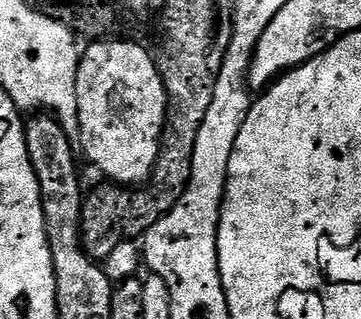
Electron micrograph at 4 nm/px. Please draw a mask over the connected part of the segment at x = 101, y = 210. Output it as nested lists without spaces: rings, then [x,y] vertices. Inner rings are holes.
[[[166,174],[158,176],[158,180],[149,178],[135,192],[126,192],[125,187],[119,184],[103,184],[93,194],[89,193],[85,197],[80,245],[89,258],[106,260],[110,252],[118,248],[118,244],[143,239],[147,230],[154,228],[154,224],[158,224],[158,220],[162,220],[162,216],[166,216],[166,212],[170,212],[174,204],[178,204],[186,183],[187,176]]]

